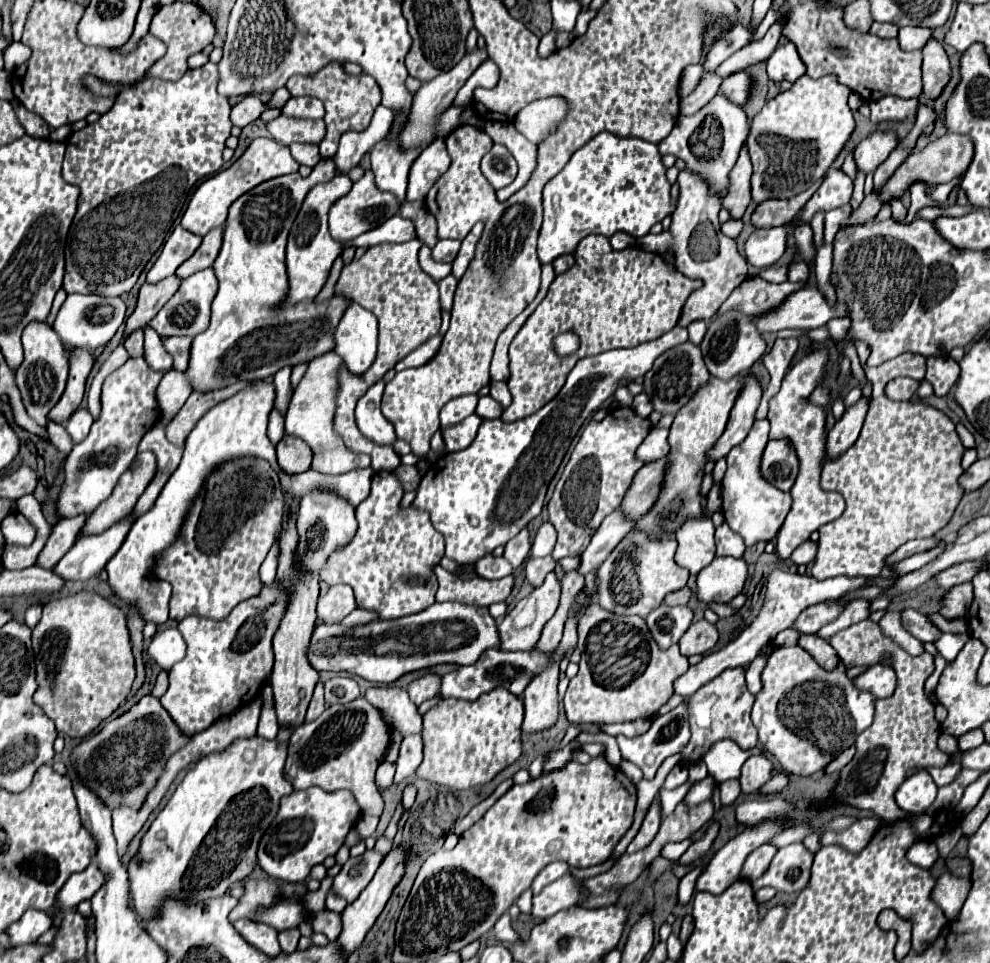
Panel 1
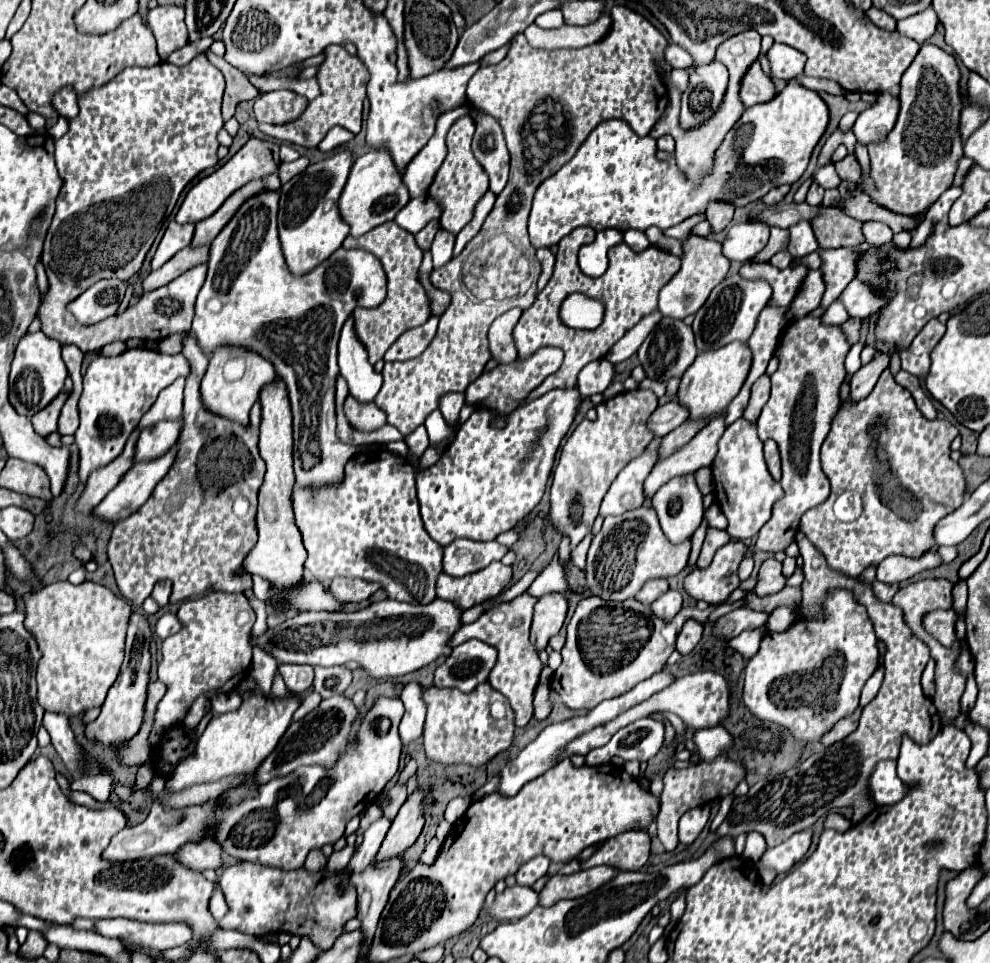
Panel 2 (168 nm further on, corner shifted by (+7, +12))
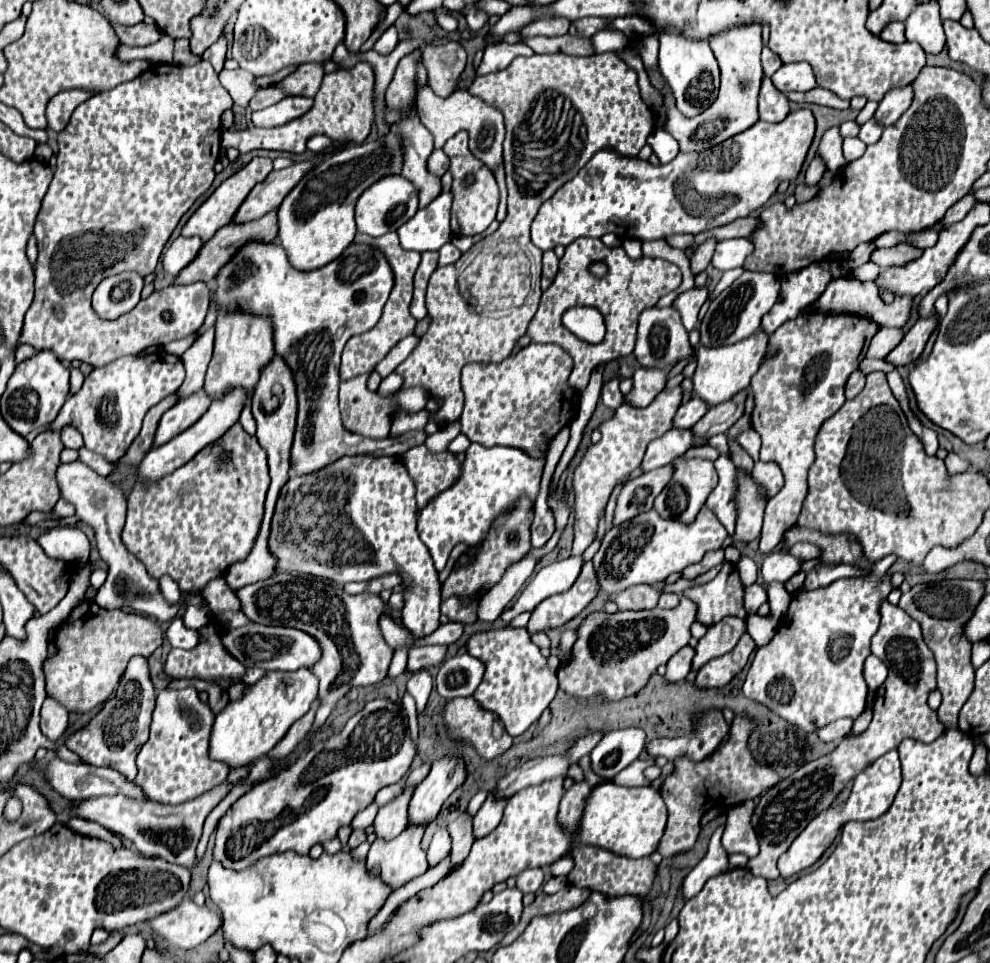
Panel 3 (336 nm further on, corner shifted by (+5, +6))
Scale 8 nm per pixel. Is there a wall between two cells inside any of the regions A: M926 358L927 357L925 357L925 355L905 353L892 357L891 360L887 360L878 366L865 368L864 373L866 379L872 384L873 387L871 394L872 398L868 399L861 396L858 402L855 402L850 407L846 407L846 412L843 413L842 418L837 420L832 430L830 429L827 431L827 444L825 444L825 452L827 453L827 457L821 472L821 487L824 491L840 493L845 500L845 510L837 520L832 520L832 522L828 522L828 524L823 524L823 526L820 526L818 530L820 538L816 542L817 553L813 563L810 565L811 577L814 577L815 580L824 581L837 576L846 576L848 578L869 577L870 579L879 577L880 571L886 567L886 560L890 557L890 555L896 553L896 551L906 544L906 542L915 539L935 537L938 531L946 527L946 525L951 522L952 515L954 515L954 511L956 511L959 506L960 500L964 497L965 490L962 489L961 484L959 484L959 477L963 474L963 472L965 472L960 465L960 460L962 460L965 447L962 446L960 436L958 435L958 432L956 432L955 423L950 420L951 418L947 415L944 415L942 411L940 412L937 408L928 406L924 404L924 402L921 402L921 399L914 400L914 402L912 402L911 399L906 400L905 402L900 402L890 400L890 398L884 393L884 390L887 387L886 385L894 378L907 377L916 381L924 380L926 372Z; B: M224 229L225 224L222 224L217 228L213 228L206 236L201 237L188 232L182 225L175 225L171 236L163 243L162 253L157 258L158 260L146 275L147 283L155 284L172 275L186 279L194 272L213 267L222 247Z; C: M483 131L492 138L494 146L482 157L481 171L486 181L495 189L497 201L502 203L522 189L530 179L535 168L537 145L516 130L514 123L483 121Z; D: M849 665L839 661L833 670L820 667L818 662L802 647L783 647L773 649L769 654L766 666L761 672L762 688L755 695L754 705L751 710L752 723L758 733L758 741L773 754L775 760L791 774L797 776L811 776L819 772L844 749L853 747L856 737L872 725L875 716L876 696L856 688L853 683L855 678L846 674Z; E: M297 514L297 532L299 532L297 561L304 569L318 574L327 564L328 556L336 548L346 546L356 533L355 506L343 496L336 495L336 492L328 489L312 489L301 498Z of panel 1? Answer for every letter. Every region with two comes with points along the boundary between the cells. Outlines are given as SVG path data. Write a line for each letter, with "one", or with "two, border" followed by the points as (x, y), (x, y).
A: two, border (871, 399), (859, 431), (859, 436), (842, 454), (826, 459)
B: two, border (203, 237), (193, 254), (175, 270), (175, 274)
C: two, border (494, 143), (502, 144), (509, 151), (517, 163), (518, 169), (510, 183), (496, 191)
D: one
E: one

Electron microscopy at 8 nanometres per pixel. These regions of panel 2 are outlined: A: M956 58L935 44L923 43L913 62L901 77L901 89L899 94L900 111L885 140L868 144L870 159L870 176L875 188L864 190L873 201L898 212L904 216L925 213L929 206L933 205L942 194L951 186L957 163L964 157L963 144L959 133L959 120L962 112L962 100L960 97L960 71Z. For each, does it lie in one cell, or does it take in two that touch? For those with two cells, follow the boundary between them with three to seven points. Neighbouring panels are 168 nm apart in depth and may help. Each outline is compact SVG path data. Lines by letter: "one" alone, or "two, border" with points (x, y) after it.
A: one

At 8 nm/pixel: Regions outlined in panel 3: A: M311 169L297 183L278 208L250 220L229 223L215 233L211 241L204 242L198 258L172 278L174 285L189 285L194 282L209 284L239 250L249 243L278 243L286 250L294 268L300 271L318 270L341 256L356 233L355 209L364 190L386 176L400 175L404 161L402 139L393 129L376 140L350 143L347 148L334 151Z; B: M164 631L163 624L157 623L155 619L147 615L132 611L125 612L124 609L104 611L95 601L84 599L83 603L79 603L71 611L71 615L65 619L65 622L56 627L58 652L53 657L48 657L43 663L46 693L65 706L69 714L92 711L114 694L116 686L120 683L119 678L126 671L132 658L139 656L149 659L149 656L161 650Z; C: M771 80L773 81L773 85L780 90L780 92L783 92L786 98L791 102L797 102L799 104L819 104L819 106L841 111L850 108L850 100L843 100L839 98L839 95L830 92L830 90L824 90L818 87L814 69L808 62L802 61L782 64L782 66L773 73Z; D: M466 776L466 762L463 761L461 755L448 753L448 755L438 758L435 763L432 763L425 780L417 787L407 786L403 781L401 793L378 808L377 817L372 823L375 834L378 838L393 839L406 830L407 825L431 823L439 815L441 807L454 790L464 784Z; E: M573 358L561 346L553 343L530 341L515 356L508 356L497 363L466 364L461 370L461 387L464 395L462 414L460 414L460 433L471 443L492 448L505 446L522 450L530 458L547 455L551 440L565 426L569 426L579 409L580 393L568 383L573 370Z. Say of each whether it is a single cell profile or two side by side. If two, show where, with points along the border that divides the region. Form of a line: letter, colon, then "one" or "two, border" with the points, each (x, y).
A: two, border (278, 208), (278, 225), (276, 242)
B: one
C: two, border (817, 87), (812, 87), (807, 91), (788, 91), (785, 94)
D: two, border (414, 788), (407, 808), (408, 824)
E: one

